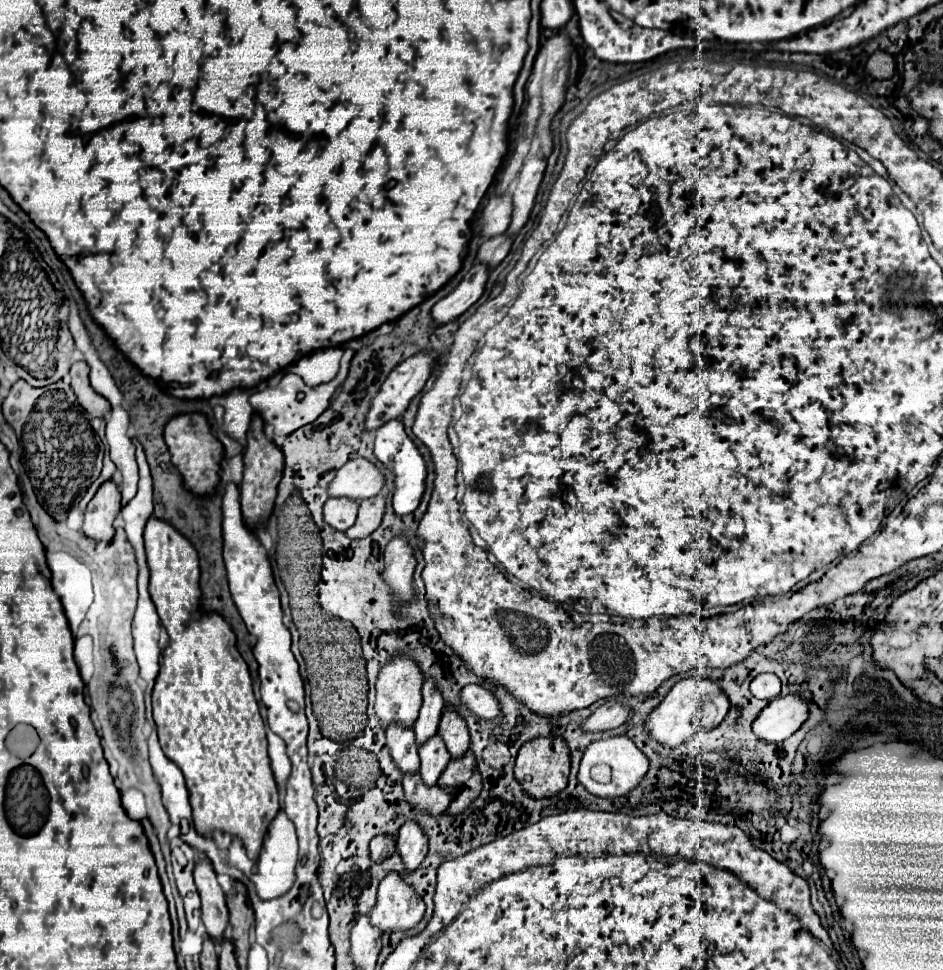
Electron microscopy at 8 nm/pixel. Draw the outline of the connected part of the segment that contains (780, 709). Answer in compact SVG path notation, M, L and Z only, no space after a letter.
M796 694L776 696L756 718L754 730L766 742L782 742L808 718L808 702Z

